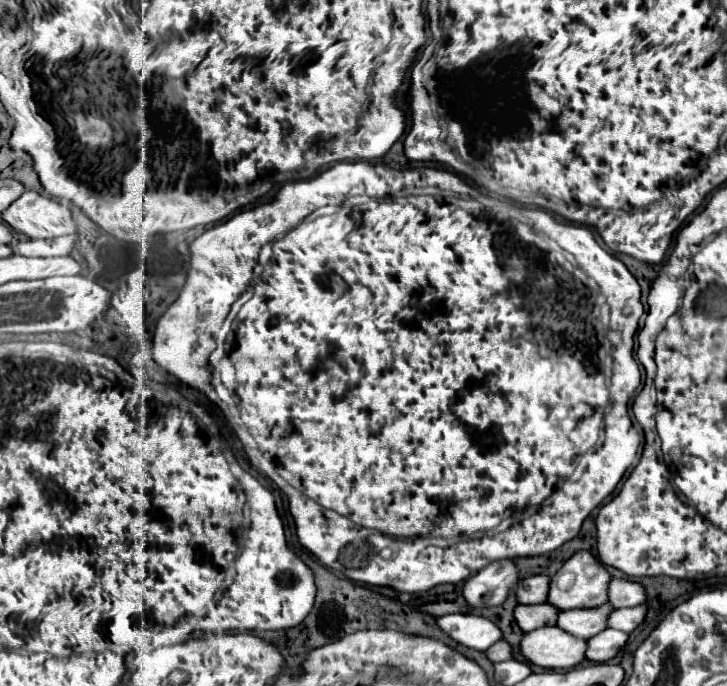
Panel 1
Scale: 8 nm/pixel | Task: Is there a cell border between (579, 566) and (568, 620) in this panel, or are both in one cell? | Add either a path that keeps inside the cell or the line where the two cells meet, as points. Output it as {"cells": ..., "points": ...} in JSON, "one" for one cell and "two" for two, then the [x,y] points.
{"cells":"two","points":[[560,611],[578,608],[598,607],[609,602]]}

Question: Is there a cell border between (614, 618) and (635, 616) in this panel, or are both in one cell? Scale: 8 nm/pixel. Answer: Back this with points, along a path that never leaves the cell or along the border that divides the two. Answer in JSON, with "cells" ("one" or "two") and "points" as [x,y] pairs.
{"cells":"one","points":[[625,618]]}

